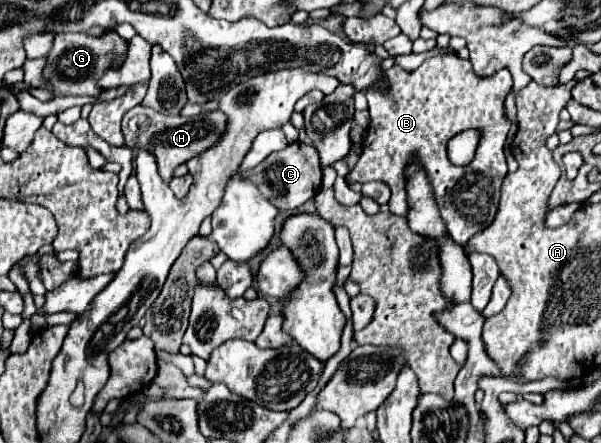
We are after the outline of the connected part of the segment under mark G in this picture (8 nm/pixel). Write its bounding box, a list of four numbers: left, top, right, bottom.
[44,30,128,96]

